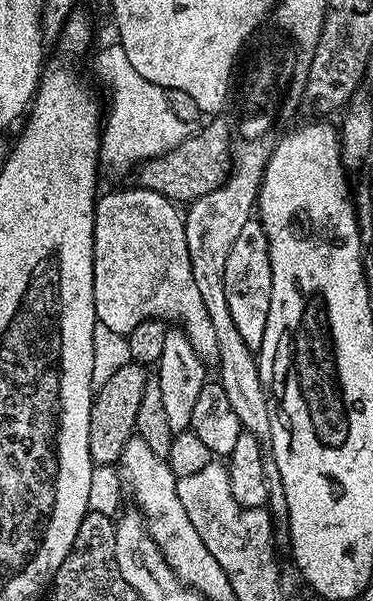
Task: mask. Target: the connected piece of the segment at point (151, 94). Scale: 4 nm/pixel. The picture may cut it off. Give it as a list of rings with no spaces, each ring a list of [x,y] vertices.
[[[111,42],[111,45],[108,48],[103,49],[99,54],[99,68],[103,71],[103,80],[105,83],[111,87],[111,109],[106,109],[105,112],[105,121],[101,126],[101,160],[104,165],[107,164],[112,168],[115,172],[123,172],[126,168],[134,169],[136,166],[143,163],[145,160],[151,160],[155,156],[160,156],[162,152],[168,152],[169,150],[173,150],[178,145],[175,140],[178,140],[180,143],[182,142],[179,139],[179,136],[183,137],[184,140],[187,139],[189,135],[189,125],[185,122],[181,122],[181,118],[177,118],[177,114],[173,114],[173,110],[169,110],[169,98],[167,97],[166,91],[161,86],[157,86],[153,82],[149,82],[149,78],[145,78],[142,76],[133,65],[130,64],[129,58],[125,58],[125,50],[120,46],[117,42]]]

